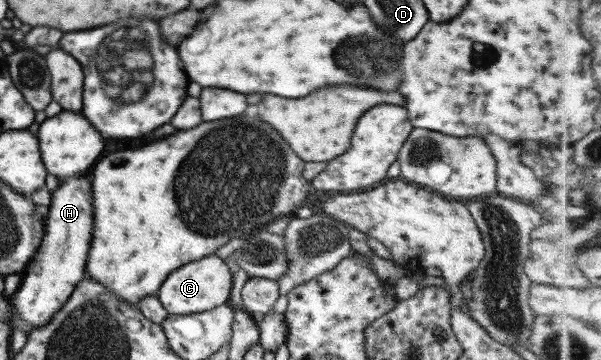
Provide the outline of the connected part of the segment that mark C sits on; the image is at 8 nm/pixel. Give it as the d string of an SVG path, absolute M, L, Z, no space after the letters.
M214 254L174 269L155 293L162 308L172 315L190 315L228 304L232 276L223 259Z

